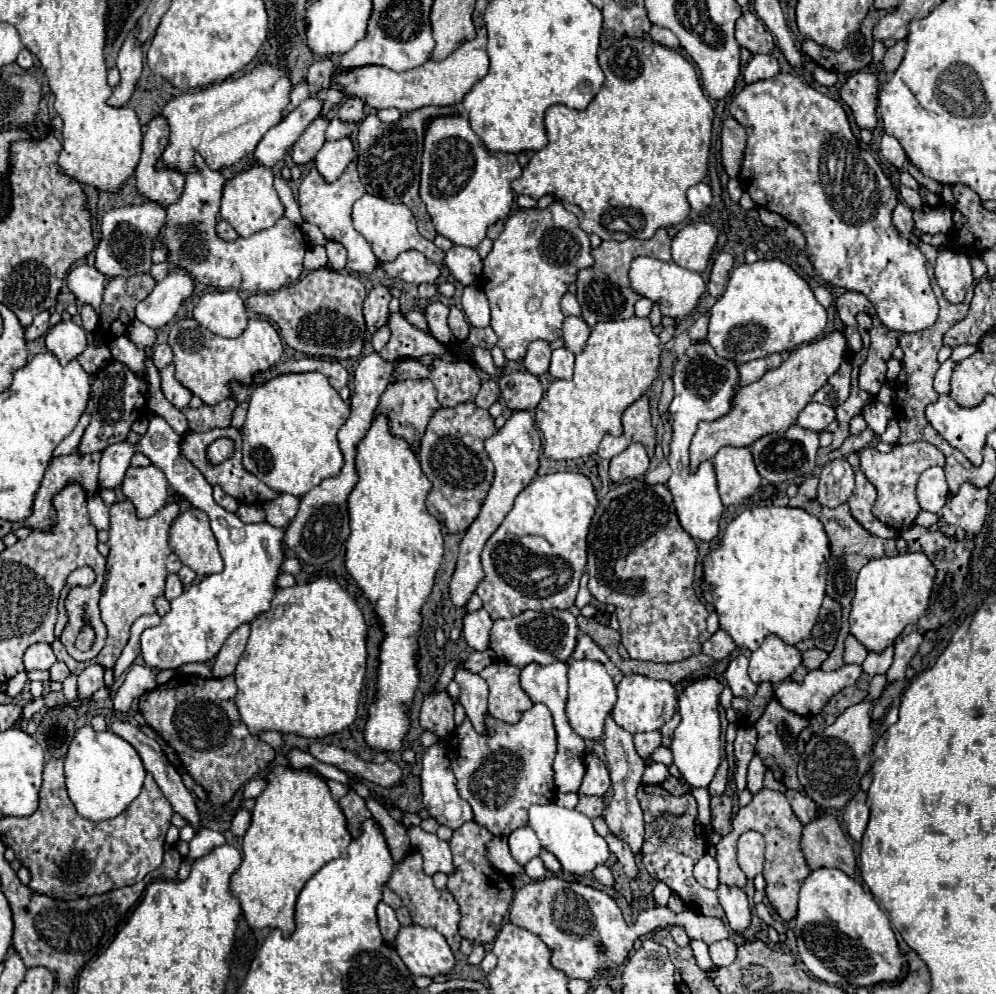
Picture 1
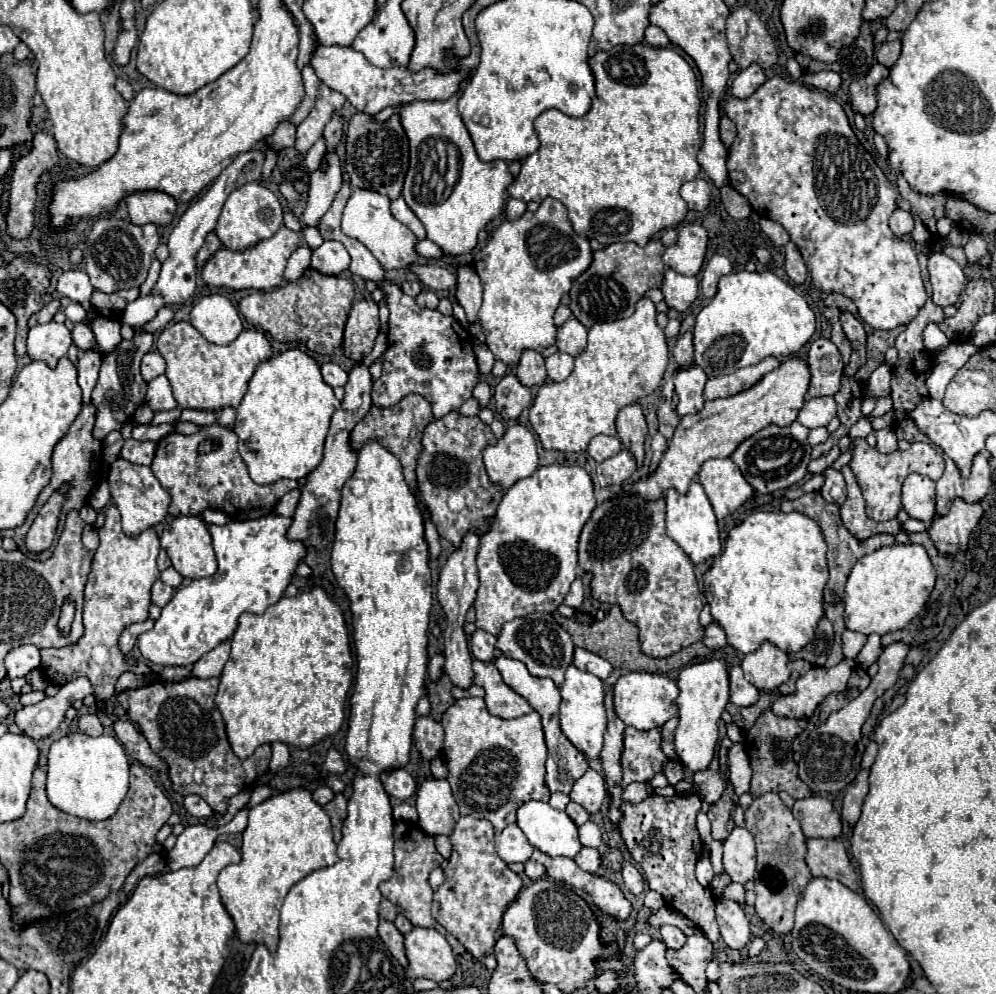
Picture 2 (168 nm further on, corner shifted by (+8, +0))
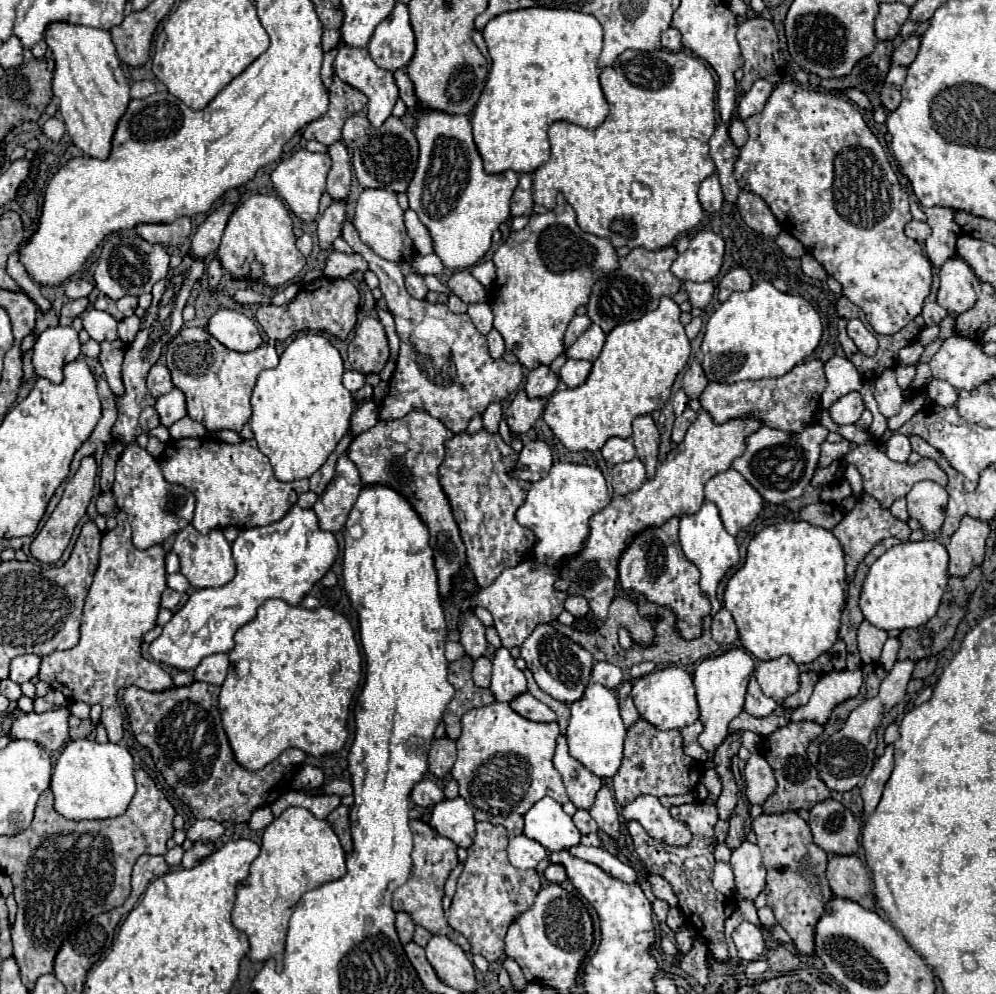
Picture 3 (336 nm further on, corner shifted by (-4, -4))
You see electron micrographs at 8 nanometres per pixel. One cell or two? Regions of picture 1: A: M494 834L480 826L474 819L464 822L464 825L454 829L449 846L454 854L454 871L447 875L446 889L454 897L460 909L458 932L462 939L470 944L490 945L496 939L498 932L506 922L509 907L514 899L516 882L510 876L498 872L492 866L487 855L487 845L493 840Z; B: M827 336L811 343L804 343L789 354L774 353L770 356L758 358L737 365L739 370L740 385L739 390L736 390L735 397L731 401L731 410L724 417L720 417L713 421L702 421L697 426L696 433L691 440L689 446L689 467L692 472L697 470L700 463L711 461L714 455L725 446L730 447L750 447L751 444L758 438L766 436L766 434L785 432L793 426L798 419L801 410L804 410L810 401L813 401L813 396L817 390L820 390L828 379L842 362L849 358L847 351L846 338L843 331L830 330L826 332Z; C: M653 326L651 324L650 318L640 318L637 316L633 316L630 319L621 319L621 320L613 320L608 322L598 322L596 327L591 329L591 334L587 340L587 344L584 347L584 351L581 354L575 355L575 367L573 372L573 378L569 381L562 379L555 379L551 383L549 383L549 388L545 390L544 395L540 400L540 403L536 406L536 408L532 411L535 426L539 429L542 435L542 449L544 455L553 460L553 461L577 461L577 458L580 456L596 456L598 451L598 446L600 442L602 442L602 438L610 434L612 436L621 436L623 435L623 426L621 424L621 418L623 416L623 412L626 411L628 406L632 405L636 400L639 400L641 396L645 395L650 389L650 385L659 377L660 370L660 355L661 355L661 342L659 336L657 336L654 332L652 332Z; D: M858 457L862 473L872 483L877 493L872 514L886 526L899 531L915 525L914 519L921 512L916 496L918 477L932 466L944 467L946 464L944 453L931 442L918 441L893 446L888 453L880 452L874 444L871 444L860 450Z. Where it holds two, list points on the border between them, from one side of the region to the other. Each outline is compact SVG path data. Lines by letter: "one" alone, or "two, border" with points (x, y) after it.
A: one
B: two, border (784, 356), (778, 367), (768, 369), (758, 379), (739, 386)
C: one
D: one

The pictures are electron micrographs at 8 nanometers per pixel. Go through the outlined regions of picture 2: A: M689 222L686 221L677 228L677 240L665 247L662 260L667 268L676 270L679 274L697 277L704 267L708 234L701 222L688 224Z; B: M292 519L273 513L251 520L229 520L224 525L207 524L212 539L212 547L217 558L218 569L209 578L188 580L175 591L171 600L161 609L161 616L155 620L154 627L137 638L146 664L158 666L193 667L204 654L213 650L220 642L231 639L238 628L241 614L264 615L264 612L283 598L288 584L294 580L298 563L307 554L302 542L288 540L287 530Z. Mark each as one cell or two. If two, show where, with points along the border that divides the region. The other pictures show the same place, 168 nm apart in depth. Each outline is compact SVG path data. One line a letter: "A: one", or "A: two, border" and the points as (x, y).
A: one
B: one

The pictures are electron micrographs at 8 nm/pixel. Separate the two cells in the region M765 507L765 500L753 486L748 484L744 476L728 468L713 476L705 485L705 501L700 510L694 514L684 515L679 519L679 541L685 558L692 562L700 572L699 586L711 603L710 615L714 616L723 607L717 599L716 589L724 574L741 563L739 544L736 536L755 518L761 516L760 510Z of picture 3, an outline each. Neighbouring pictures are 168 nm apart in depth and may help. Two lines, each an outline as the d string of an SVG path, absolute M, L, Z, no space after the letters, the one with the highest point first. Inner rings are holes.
M728 468L713 476L705 485L705 501L716 506L722 525L728 534L737 536L739 532L755 518L761 516L760 510L765 507L765 500L744 476Z
M704 501L700 510L694 514L684 515L679 519L679 541L685 558L692 562L700 572L699 586L705 597L711 603L710 615L714 616L723 607L717 599L716 589L724 574L741 563L739 544L735 536L728 534L716 506L712 502Z

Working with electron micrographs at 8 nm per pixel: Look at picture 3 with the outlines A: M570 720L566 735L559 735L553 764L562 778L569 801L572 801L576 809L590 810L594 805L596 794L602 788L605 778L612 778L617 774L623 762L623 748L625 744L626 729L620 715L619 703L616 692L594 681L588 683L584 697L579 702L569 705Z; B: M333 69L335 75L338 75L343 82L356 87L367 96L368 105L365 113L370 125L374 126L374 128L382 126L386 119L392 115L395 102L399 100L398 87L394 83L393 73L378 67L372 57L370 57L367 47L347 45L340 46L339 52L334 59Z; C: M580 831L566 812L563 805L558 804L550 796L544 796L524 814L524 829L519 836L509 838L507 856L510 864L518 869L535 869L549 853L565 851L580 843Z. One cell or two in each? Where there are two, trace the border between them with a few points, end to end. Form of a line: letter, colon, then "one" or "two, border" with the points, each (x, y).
A: two, border (565, 735), (567, 751), (581, 765), (603, 781)
B: one
C: two, border (522, 833), (538, 841), (549, 852)

